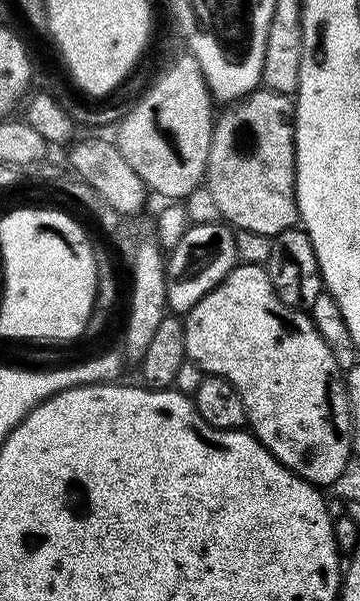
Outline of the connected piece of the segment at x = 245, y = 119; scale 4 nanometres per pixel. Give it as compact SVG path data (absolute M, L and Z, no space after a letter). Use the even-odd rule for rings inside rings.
M255 89L249 95L245 95L243 99L237 100L225 108L226 111L217 116L214 121L214 132L212 133L212 145L208 153L208 165L206 166L206 178L204 186L207 196L216 205L219 216L229 226L238 231L251 231L252 233L260 233L261 235L269 235L271 237L281 233L284 229L295 226L299 222L298 217L298 198L296 197L296 157L294 156L294 113L296 103L291 96L281 95L275 91L265 89Z

